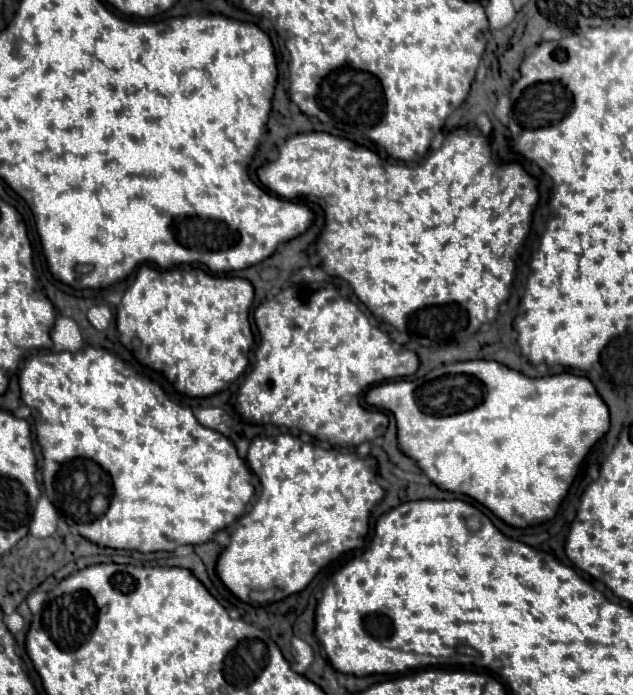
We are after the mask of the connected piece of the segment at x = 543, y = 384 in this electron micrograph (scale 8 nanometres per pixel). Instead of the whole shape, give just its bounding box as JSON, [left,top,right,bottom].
[365,360,609,528]

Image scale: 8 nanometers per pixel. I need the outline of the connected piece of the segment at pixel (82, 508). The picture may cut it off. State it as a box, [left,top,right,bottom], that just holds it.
[19,348,255,552]

